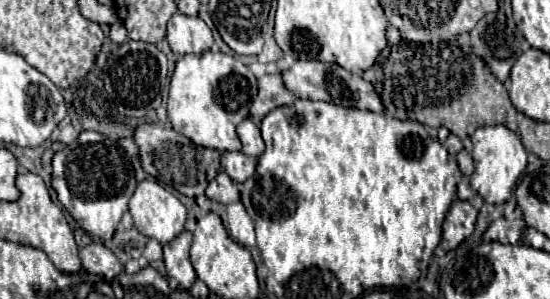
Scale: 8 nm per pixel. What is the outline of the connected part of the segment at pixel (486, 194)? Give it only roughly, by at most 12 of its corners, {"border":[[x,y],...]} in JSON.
{"border":[[507,126],[477,128],[473,190],[505,204],[527,166]]}

